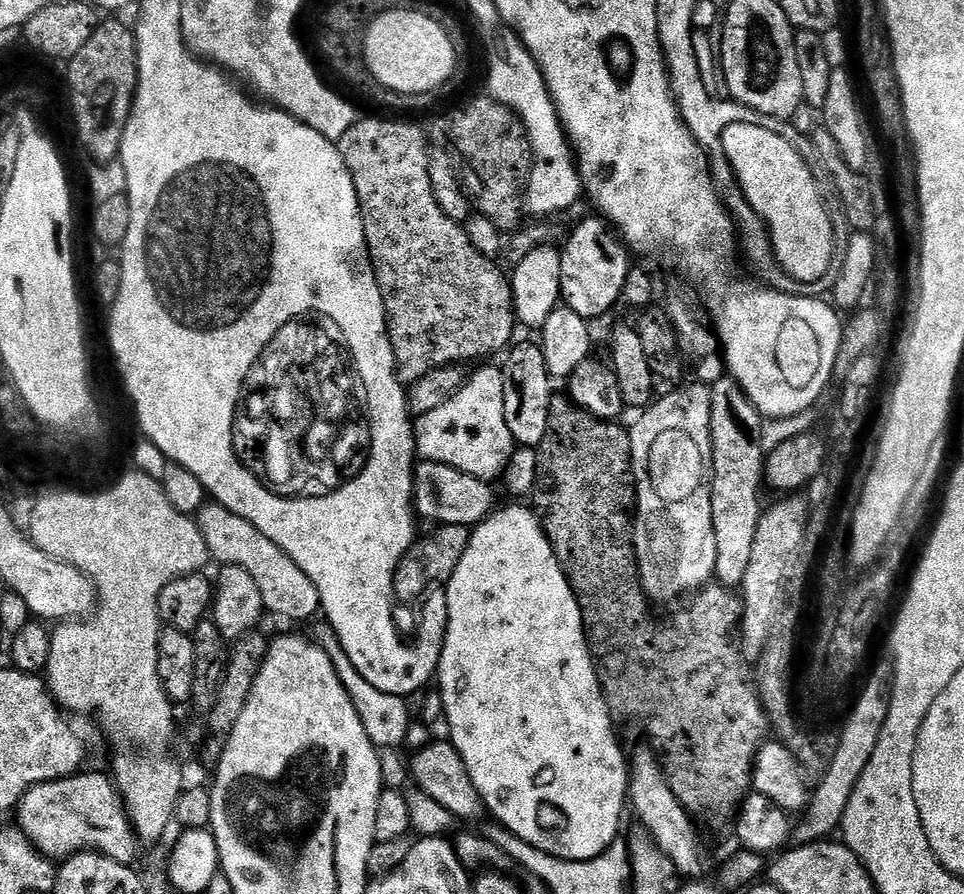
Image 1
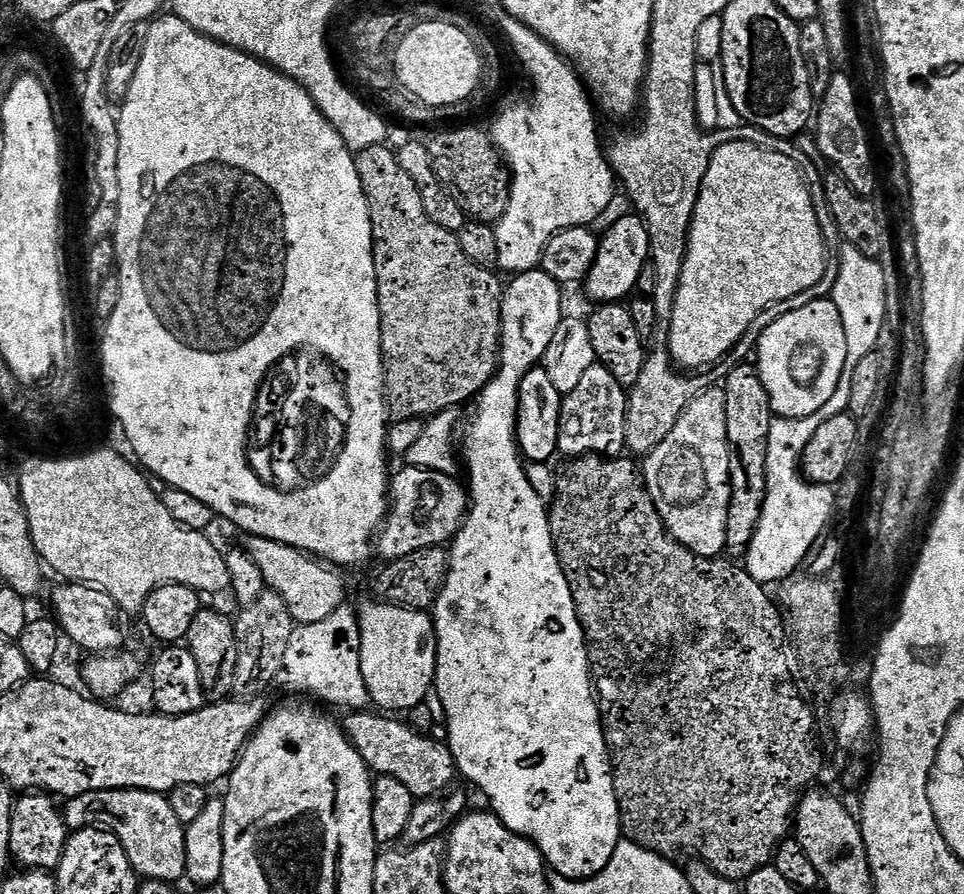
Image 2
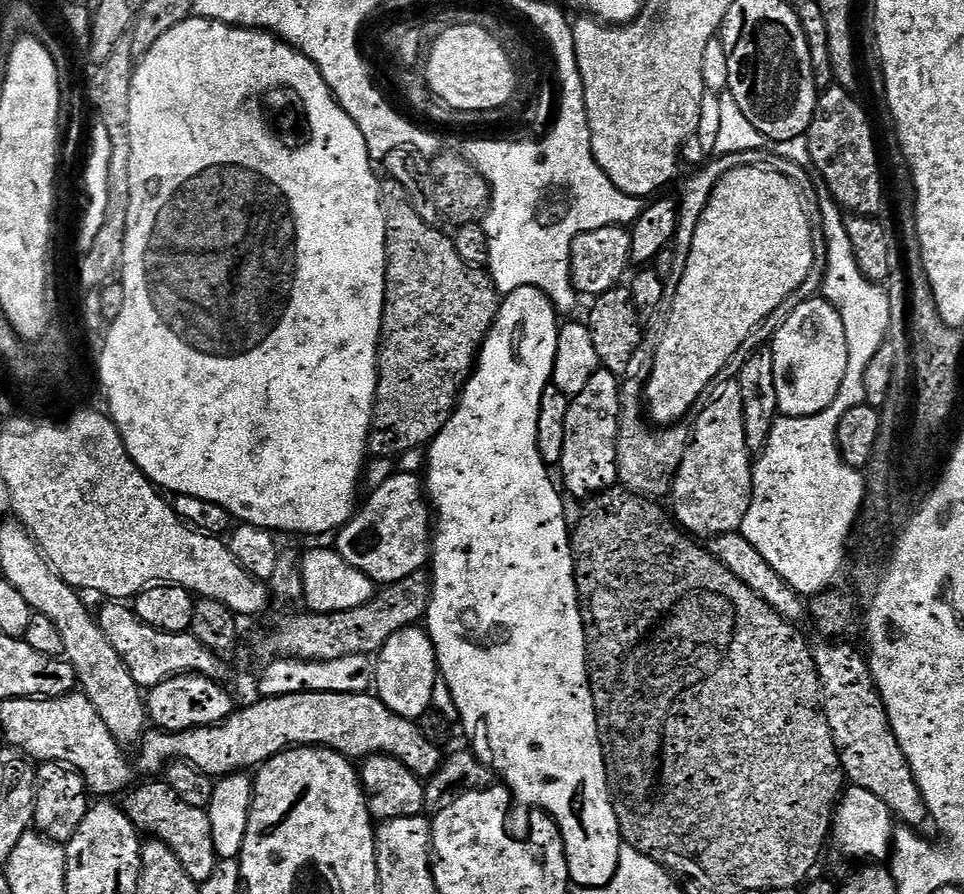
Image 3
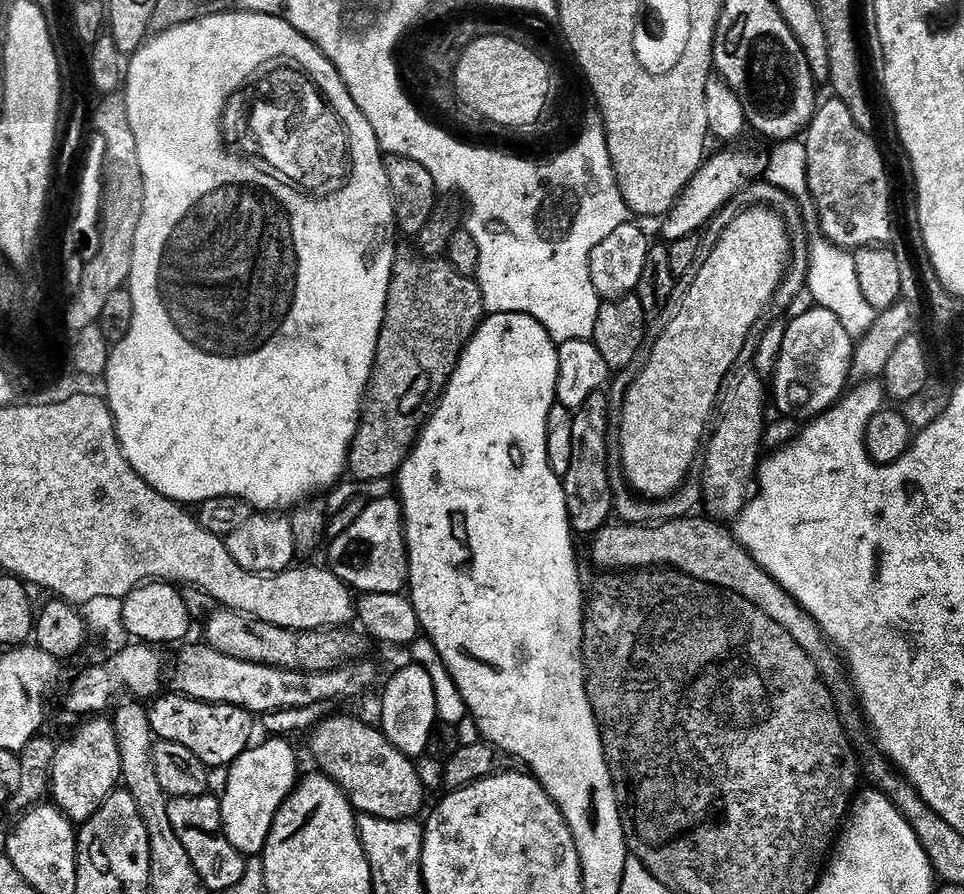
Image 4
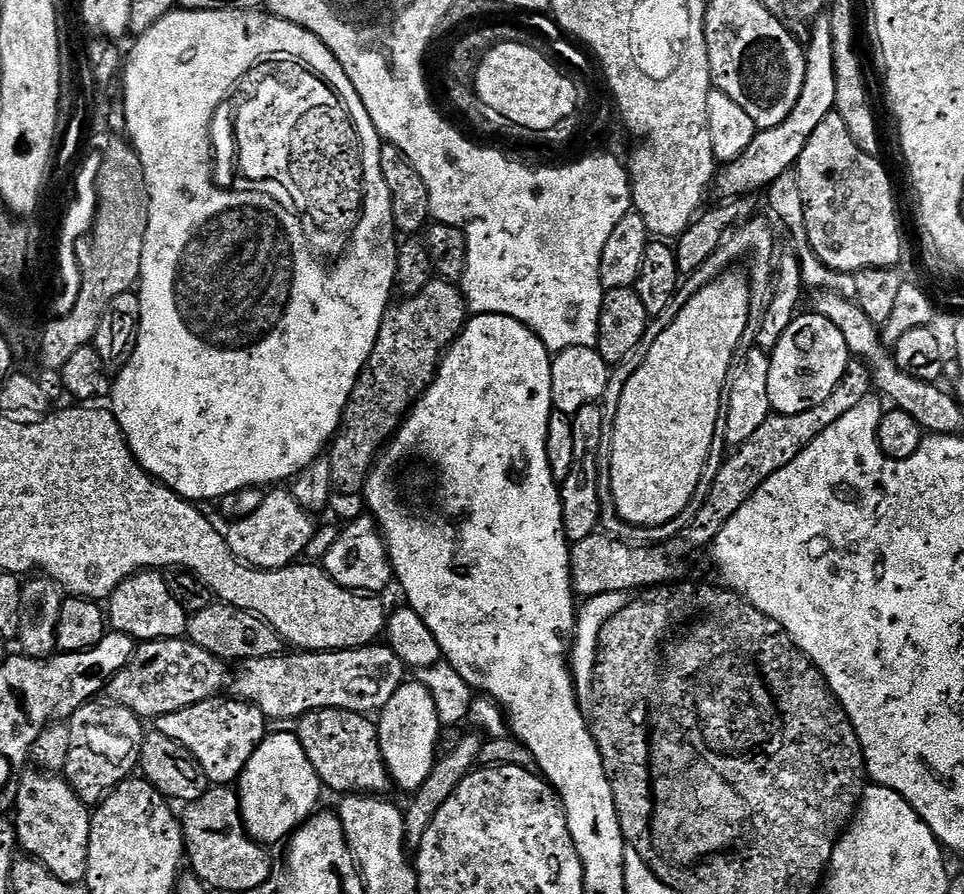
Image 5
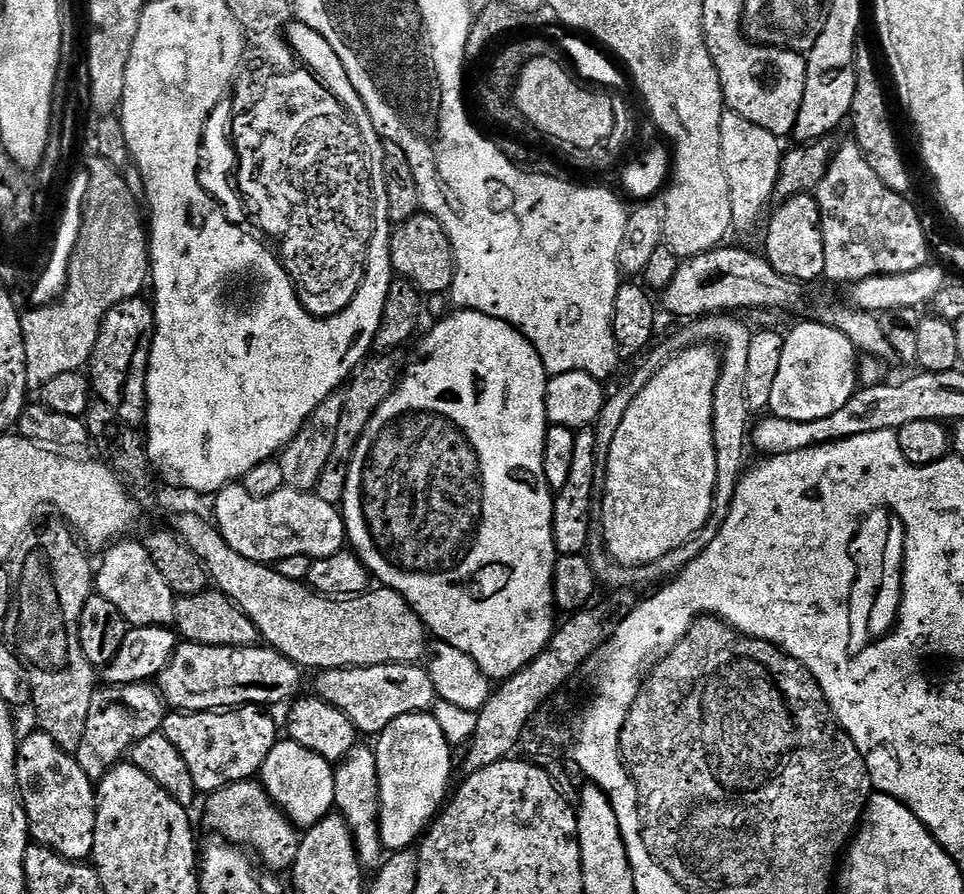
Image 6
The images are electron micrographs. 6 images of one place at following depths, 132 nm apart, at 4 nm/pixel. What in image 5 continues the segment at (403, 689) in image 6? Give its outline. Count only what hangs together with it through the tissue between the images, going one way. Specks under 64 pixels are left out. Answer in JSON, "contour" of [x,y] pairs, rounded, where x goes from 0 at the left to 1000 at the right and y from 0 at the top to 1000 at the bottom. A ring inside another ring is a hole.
{"contour":[[[401,723],[359,725],[355,729],[311,727],[303,732],[307,734],[295,733],[254,738],[239,761],[239,770],[245,773],[242,775],[268,789],[279,806],[306,806],[318,796],[332,796],[336,792],[390,799],[421,761],[419,739]]]}

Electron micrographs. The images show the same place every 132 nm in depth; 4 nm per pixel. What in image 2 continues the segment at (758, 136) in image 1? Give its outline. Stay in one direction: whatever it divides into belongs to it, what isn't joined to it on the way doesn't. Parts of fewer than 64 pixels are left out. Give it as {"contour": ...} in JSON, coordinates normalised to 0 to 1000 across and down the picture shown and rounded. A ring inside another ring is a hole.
{"contour":[[[755,157],[742,167],[738,167],[733,177],[732,190],[727,213],[724,217],[723,228],[718,240],[718,254],[714,257],[714,283],[707,295],[705,319],[701,326],[699,347],[695,356],[695,378],[693,379],[693,395],[697,397],[698,407],[710,412],[730,412],[733,407],[743,407],[747,402],[751,403],[763,384],[770,379],[775,367],[782,360],[788,349],[795,348],[801,341],[815,334],[816,327],[830,327],[840,324],[840,320],[849,320],[853,306],[857,302],[855,292],[855,265],[856,256],[853,254],[853,243],[844,235],[842,218],[838,211],[838,202],[830,194],[829,186],[821,173],[813,170],[804,170],[801,166],[791,166],[780,157]]]}

